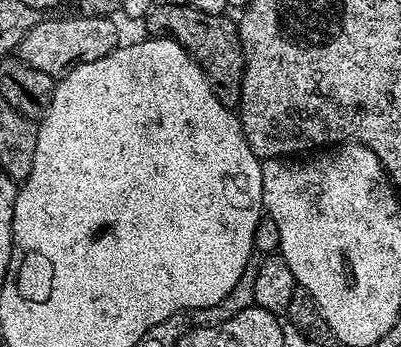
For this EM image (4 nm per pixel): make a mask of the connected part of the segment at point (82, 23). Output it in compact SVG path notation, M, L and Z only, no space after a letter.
M110 16L59 17L56 21L40 19L37 27L21 39L17 56L20 61L29 63L29 67L37 67L37 71L45 71L45 75L59 79L73 66L81 63L94 63L96 59L105 59L120 44L119 29Z

